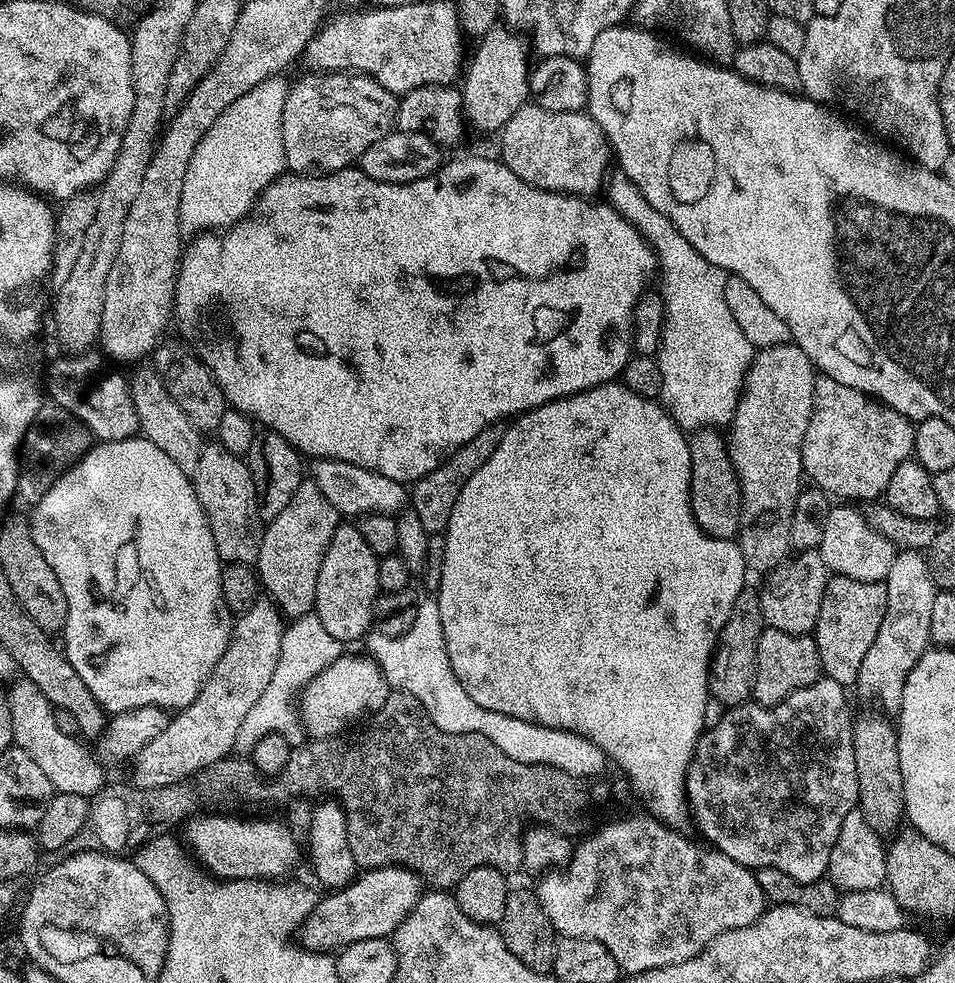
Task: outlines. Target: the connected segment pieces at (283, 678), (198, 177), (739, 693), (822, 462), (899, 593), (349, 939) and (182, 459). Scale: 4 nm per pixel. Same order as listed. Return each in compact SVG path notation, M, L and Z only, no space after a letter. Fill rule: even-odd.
M309 614L306 616L298 616L295 617L285 627L284 630L284 637L282 638L282 650L280 651L280 657L278 658L278 666L274 666L274 675L270 678L269 684L266 686L266 690L262 690L262 695L258 697L258 702L254 702L254 707L249 710L249 712L246 713L245 720L242 721L242 726L238 730L238 738L236 739L237 745L242 749L244 747L244 750L250 750L254 745L256 745L262 738L266 738L266 734L270 734L271 732L281 732L284 736L287 736L289 738L295 737L294 734L297 731L298 733L301 731L302 728L302 720L301 717L298 715L298 693L305 688L305 686L310 683L311 680L314 679L317 674L319 674L322 670L326 670L326 666L330 666L330 662L334 662L342 655L342 642L338 638L333 638L328 631L326 631L326 626L322 626L322 622L319 618L316 617L315 614Z
M278 75L258 82L254 90L242 94L242 98L231 104L198 142L198 150L194 150L194 158L190 158L190 170L186 170L186 182L182 182L180 227L185 233L227 230L240 223L257 207L261 194L270 187L272 181L285 171L282 116L290 84L284 79L283 75Z
M751 590L740 592L738 602L734 602L734 610L730 610L730 618L726 618L726 626L722 626L720 640L712 654L712 667L708 670L711 699L725 706L735 706L745 703L751 697L756 677L758 642L765 627L759 595Z
M827 378L817 379L816 406L812 409L808 429L800 444L804 476L812 479L809 481L828 493L829 497L841 496L844 499L841 501L844 502L875 501L887 493L894 470L898 470L898 466L902 466L902 462L913 455L915 437L916 429L908 417L898 414L865 392L842 386L842 382L834 382Z
M903 550L897 551L894 566L890 566L886 583L888 585L886 618L882 618L878 638L874 638L862 662L862 670L858 670L854 688L866 699L877 700L885 713L892 714L900 707L902 690L906 686L910 670L914 670L916 663L925 652L929 651L932 638L930 614L934 614L934 598L938 585L932 578L930 560L924 552Z
M392 865L367 869L346 887L317 901L316 909L298 929L298 943L312 952L336 952L366 938L389 937L409 916L423 893L423 880L408 868Z
M140 366L136 370L137 372L130 376L130 387L134 410L138 410L138 422L143 439L154 442L154 446L158 446L158 450L170 454L170 458L174 458L178 470L189 474L195 473L202 447L201 432L194 426L194 422L190 422L190 418L186 418L186 414L182 414L182 406L178 406L178 402L174 402L174 398L170 398L155 367Z

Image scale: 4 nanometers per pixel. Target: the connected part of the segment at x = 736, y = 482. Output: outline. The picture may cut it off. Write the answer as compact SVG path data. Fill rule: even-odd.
M700 430L691 437L688 446L692 463L690 502L694 518L707 536L730 540L740 531L740 480L728 457L725 437L718 433L716 430Z

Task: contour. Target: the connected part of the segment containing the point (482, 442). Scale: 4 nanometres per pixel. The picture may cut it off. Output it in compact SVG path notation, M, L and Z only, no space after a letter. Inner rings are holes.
M497 422L486 430L479 432L470 442L454 450L430 474L415 481L410 488L410 508L418 514L418 522L426 526L430 534L440 534L445 531L450 522L450 514L454 514L454 502L458 502L458 494L462 494L462 486L470 482L470 478L486 462L490 462L490 454L498 450L498 442L502 442L505 425Z

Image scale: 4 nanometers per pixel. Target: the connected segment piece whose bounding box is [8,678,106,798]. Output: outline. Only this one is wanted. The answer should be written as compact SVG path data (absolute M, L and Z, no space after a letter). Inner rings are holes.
M16 678L11 681L8 688L8 701L10 702L10 720L14 722L13 745L20 748L50 778L53 789L56 792L66 794L82 794L92 798L105 787L105 765L91 751L83 748L81 741L70 734L62 734L54 722L54 709L51 702L44 697L27 678Z

